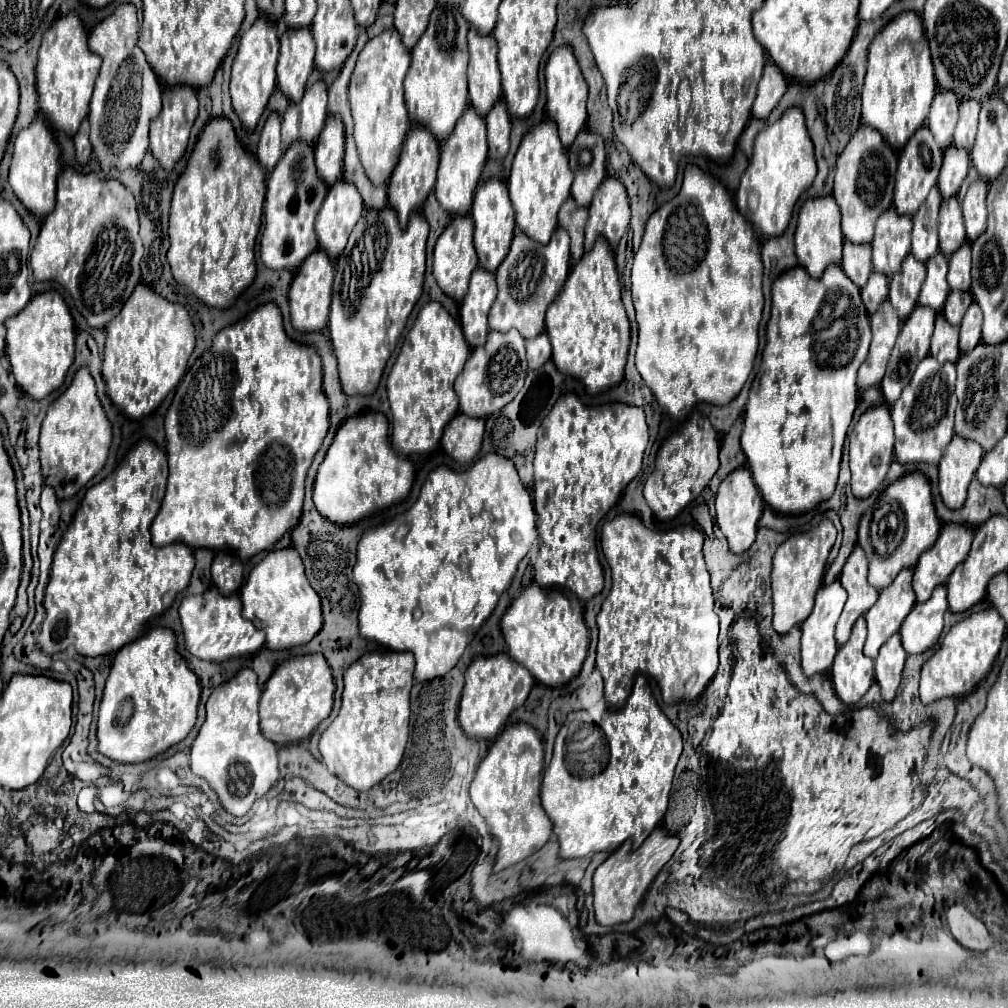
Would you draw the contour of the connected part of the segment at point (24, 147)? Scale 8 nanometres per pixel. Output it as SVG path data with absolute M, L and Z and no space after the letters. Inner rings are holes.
M38 117L28 127L24 127L14 143L14 155L10 163L10 187L16 197L30 209L34 215L44 217L56 205L56 177L60 171L60 147L52 135L52 129L46 119Z

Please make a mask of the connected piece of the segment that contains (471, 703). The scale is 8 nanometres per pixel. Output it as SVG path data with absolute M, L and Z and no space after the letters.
M506 653L474 657L466 669L464 679L466 683L460 701L458 721L468 737L478 737L486 741L492 741L502 731L510 713L526 701L534 683L532 675L514 659L510 659Z

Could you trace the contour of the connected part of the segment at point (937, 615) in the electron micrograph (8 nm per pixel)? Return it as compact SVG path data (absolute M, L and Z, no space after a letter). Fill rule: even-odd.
M938 585L928 601L914 605L914 609L900 627L902 645L906 653L912 655L924 653L936 645L944 627L946 611L948 611L948 601L944 585Z

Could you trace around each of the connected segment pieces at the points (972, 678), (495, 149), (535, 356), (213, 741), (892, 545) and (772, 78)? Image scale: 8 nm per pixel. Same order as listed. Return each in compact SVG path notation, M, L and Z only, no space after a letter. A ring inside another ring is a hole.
M984 609L972 613L970 617L958 621L950 627L940 649L922 665L920 673L920 699L922 703L932 703L944 697L960 697L970 693L992 669L992 663L998 657L1002 639L1006 635L1006 625L996 609Z
M500 99L490 109L490 113L484 117L488 127L488 157L490 159L502 159L508 153L510 141L510 115L506 109L506 103Z
M542 331L542 335L534 337L534 339L526 339L526 361L528 361L528 369L538 369L540 365L544 365L552 355L552 345L548 339L548 333Z
M240 669L230 681L218 685L206 703L206 721L190 747L190 769L206 779L222 807L242 817L278 779L278 747L258 727L258 677L252 669Z
M914 471L896 479L888 485L874 507L870 507L860 521L858 545L866 551L870 559L868 581L878 591L892 583L892 579L904 567L914 567L918 557L934 545L940 533L940 521L934 513L934 501L930 493L930 481L924 473Z
M768 63L764 67L764 75L758 83L758 93L754 99L752 115L760 117L760 119L768 117L770 111L778 105L780 97L786 93L786 87L788 87L788 81L786 81L784 73L774 63Z

